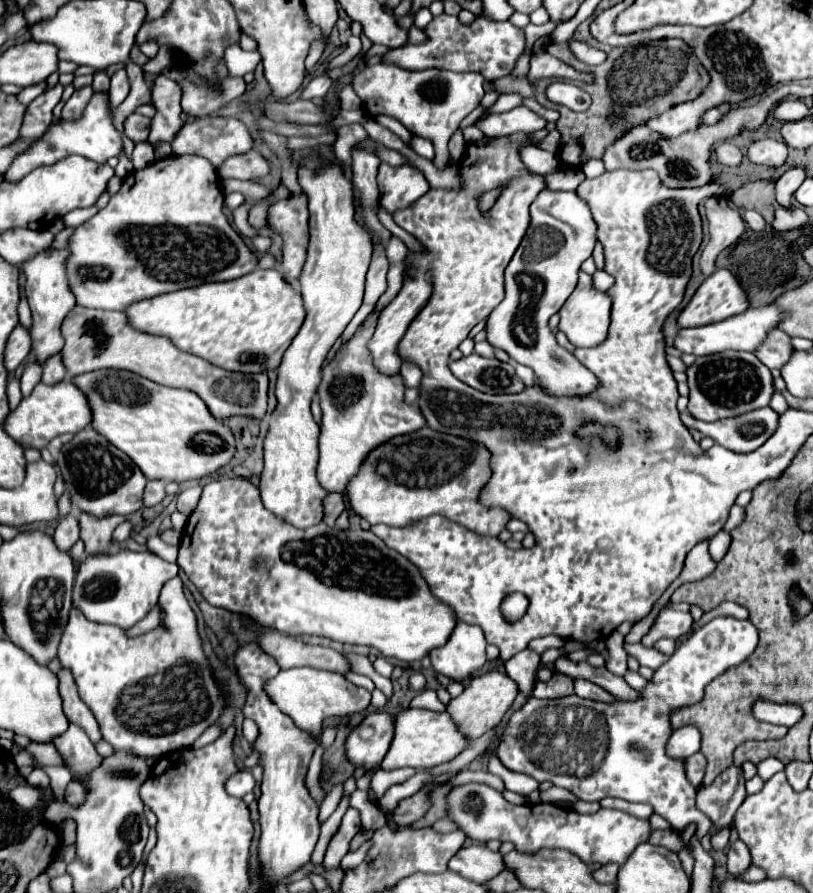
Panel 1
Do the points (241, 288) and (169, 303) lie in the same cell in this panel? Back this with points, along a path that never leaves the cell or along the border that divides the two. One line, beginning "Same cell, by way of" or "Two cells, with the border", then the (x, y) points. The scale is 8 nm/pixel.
Same cell, by way of (207, 299)

